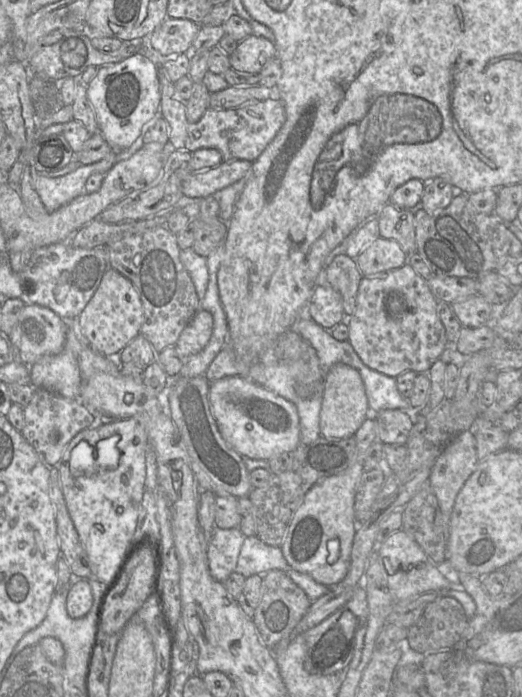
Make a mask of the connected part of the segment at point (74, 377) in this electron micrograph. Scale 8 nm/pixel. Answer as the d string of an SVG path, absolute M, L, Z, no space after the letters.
M67 322L68 330L63 350L56 355L46 355L30 366L30 384L34 388L53 391L65 398L79 399L81 373L78 355L81 343Z

